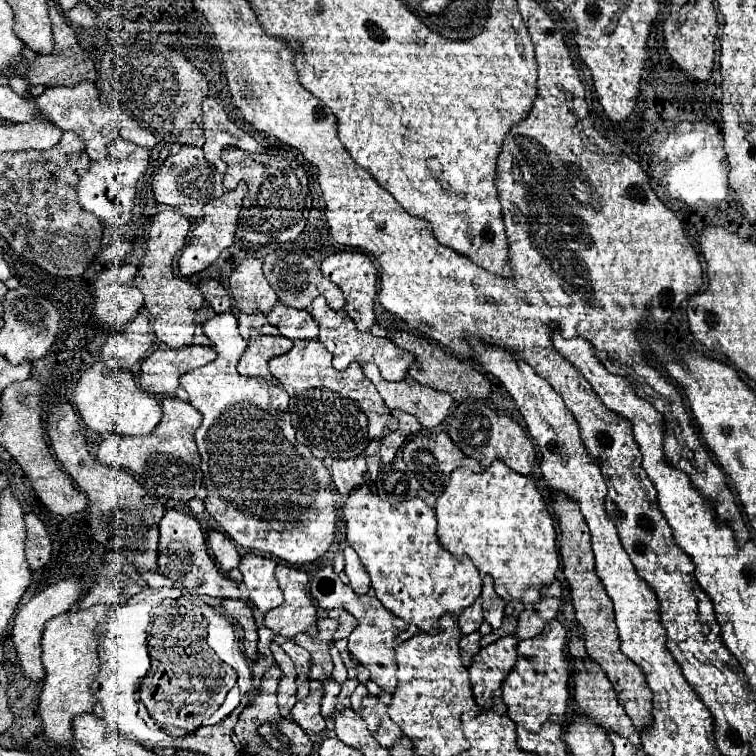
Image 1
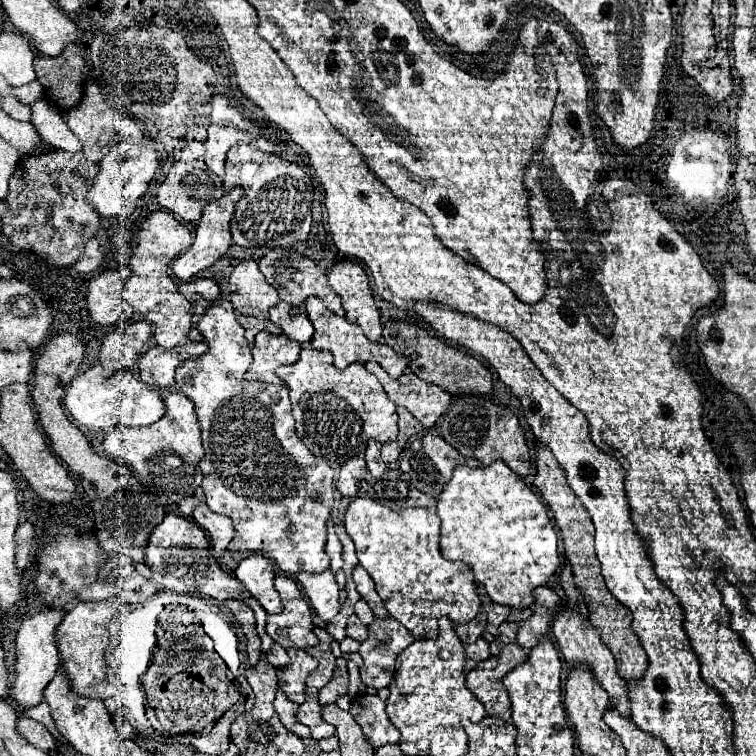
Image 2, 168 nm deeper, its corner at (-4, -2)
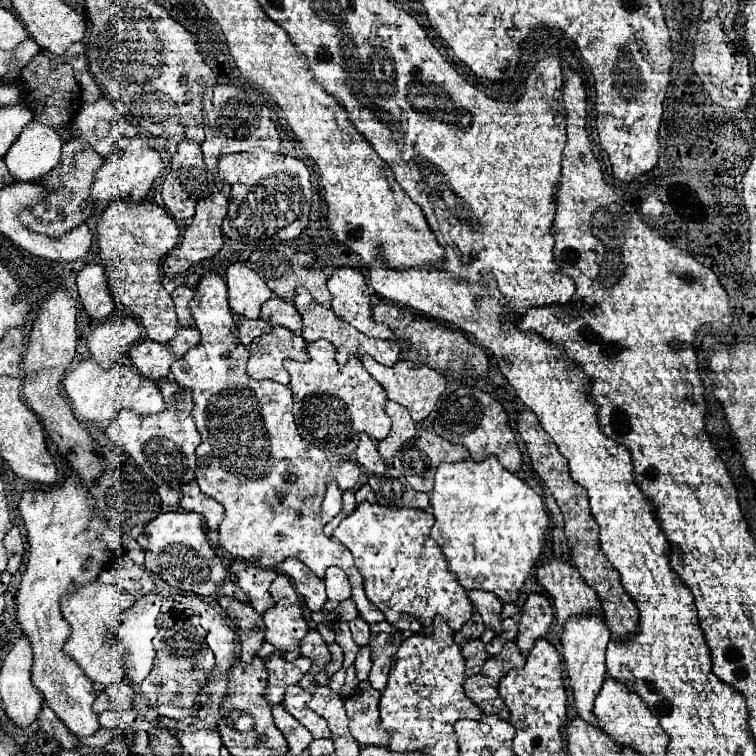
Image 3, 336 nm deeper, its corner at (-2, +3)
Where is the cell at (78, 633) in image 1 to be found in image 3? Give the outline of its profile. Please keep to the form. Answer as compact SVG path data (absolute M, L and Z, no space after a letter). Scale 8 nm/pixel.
M87 582L79 586L73 594L67 594L61 600L63 618L71 624L71 636L65 642L63 650L85 670L85 674L103 686L111 686L123 680L125 676L125 658L123 658L123 642L119 640L119 626L123 622L123 612L135 604L135 598L125 592L117 590L111 584L103 582Z

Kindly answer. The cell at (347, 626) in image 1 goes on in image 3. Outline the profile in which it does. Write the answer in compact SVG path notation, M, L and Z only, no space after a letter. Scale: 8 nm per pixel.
M355 618L349 622L351 632L353 632L353 640L359 646L367 646L369 644L369 624L363 618Z

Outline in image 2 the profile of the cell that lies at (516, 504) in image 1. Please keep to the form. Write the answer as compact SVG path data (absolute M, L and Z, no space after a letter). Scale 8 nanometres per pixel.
M503 461L489 467L471 469L461 465L453 471L449 485L437 497L437 515L441 517L441 553L445 559L461 559L475 571L475 581L481 583L495 603L525 609L533 605L533 589L545 585L559 569L557 533L547 515L543 501L515 475Z

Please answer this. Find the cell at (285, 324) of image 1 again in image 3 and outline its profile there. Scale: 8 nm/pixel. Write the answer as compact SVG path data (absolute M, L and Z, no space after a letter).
M273 296L271 300L267 300L261 308L261 318L269 324L279 324L279 326L285 326L293 332L299 332L301 326L303 326L303 320L297 312L297 308L293 306L293 302L287 302L287 300L281 300L277 296Z

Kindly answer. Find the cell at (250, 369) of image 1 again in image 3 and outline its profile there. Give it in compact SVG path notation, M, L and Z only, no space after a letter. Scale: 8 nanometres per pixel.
M273 326L269 334L261 336L257 346L259 348L253 350L251 342L251 358L247 360L247 374L255 380L275 380L289 384L289 372L283 370L283 360L291 358L305 362L309 358L305 340L283 326Z

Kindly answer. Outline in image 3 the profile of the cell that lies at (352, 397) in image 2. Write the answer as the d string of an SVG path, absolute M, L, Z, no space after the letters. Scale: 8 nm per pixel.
M324 339L311 342L307 346L307 354L307 362L283 362L291 374L289 386L293 390L293 416L299 434L321 450L339 456L349 456L355 452L359 432L365 432L373 440L387 438L391 430L391 420L383 410L387 394L377 380L369 376L359 358L351 356L345 366L339 366L333 358L333 346Z

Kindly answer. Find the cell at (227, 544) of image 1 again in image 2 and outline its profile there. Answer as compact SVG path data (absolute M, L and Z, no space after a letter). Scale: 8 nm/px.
M201 503L195 513L193 513L195 523L209 535L211 539L211 549L217 557L221 557L227 551L227 545L233 539L233 525L231 519L225 515L217 515L213 513L205 503Z

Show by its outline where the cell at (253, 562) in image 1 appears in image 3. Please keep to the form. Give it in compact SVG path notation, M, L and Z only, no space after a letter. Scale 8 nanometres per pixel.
M235 560L231 564L231 572L237 578L239 588L249 598L249 604L253 606L255 612L263 614L265 610L269 610L275 604L269 594L269 586L277 578L277 574L273 570L261 568L257 564L251 564L245 560Z

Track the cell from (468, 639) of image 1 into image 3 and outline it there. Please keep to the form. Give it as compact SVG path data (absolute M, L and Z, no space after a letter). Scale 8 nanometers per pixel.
M471 640L467 642L463 648L463 658L467 662L467 676L473 676L479 672L481 664L487 660L487 652L485 652L485 644L481 640Z

